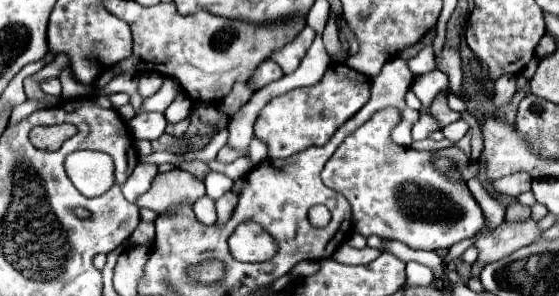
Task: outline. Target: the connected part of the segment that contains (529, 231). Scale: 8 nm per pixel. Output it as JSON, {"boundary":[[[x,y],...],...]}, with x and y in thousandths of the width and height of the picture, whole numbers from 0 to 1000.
{"boundary":[[[953,736],[939,750],[900,750],[882,784],[853,804],[850,831],[857,845],[853,892],[846,892],[846,932],[857,932],[860,905],[875,885],[896,878],[921,845],[953,824],[968,797],[968,777],[961,770],[961,750]]]}

